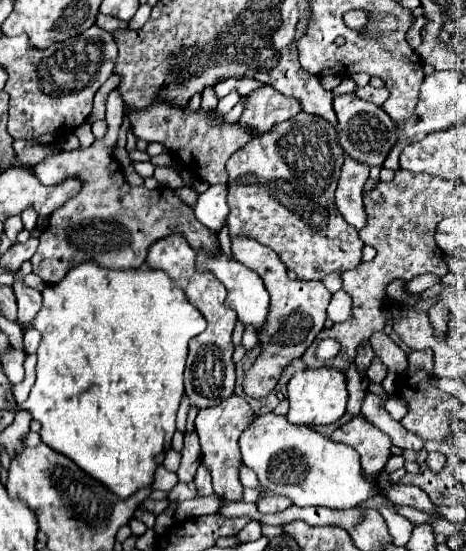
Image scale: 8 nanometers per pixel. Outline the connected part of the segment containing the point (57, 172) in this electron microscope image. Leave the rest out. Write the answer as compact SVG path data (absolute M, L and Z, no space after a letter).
M115 87L107 97L107 137L97 139L87 149L61 151L59 155L45 159L33 169L39 181L45 181L45 185L59 183L61 179L71 175L83 181L83 189L47 219L47 227L39 237L37 253L31 257L33 273L39 275L47 285L59 283L67 269L89 259L101 263L103 267L141 267L147 259L149 247L171 233L185 235L195 251L215 253L215 249L219 249L217 233L195 219L193 209L177 197L175 189L157 187L155 191L149 191L143 185L131 187L125 183L123 171L109 151L117 141L117 133L123 123L123 107L125 103L121 91L119 87Z

